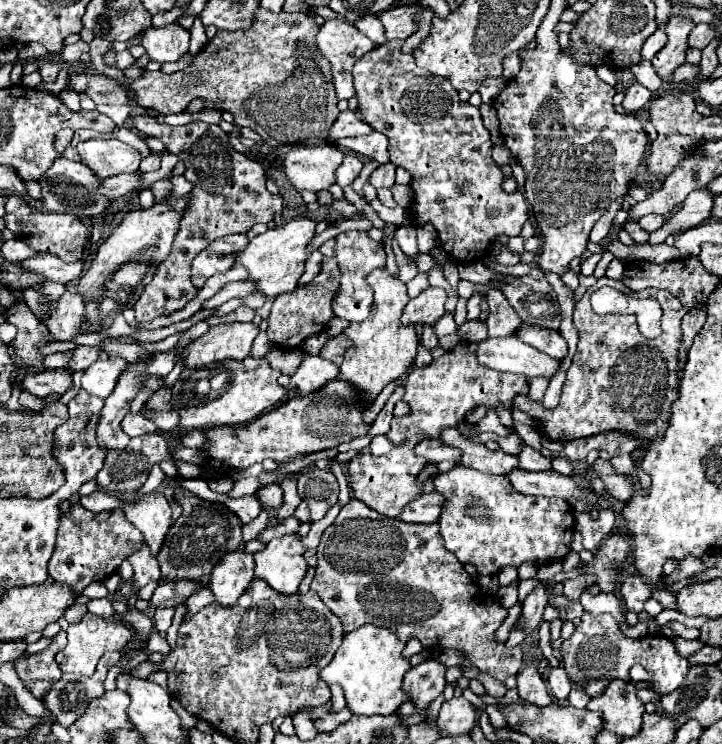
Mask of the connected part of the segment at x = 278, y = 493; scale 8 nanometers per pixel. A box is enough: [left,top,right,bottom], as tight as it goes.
[257,484,283,508]

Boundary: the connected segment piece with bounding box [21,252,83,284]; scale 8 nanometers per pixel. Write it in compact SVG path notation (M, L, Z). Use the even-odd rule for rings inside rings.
M47 252L35 254L33 258L21 262L21 266L25 270L33 270L43 274L45 278L53 280L53 282L61 282L61 284L69 284L73 280L77 280L83 272L83 262L75 262L75 264L67 264L63 260L59 260L57 256L51 256Z

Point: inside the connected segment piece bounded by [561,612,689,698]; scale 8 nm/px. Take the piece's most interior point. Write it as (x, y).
(597, 653)

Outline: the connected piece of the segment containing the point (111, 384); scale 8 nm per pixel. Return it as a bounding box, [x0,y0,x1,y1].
[81,358,129,398]

